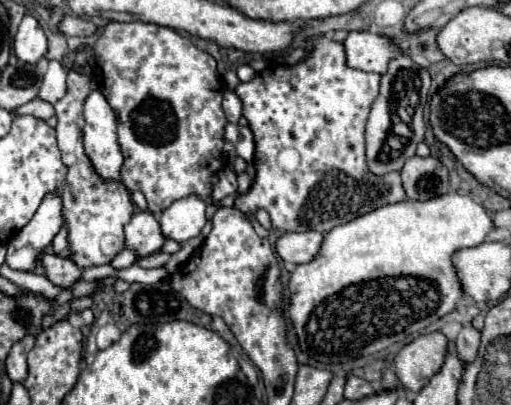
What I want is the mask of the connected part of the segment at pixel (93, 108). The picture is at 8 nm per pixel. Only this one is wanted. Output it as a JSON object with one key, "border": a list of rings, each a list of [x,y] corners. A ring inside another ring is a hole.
{"border":[[[98,89],[84,103],[84,119],[84,151],[94,171],[104,181],[120,181],[124,157],[116,139],[116,113]]]}

